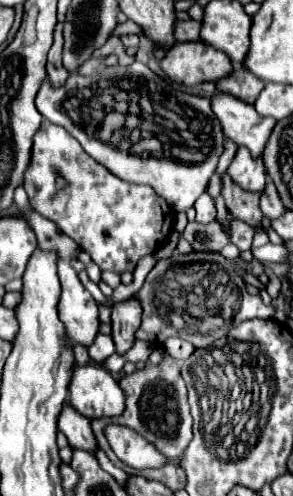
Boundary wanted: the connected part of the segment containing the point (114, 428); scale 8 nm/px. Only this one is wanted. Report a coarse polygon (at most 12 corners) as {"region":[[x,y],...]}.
{"region":[[124,425],[104,435],[114,453],[134,469],[166,463],[162,451]]}

